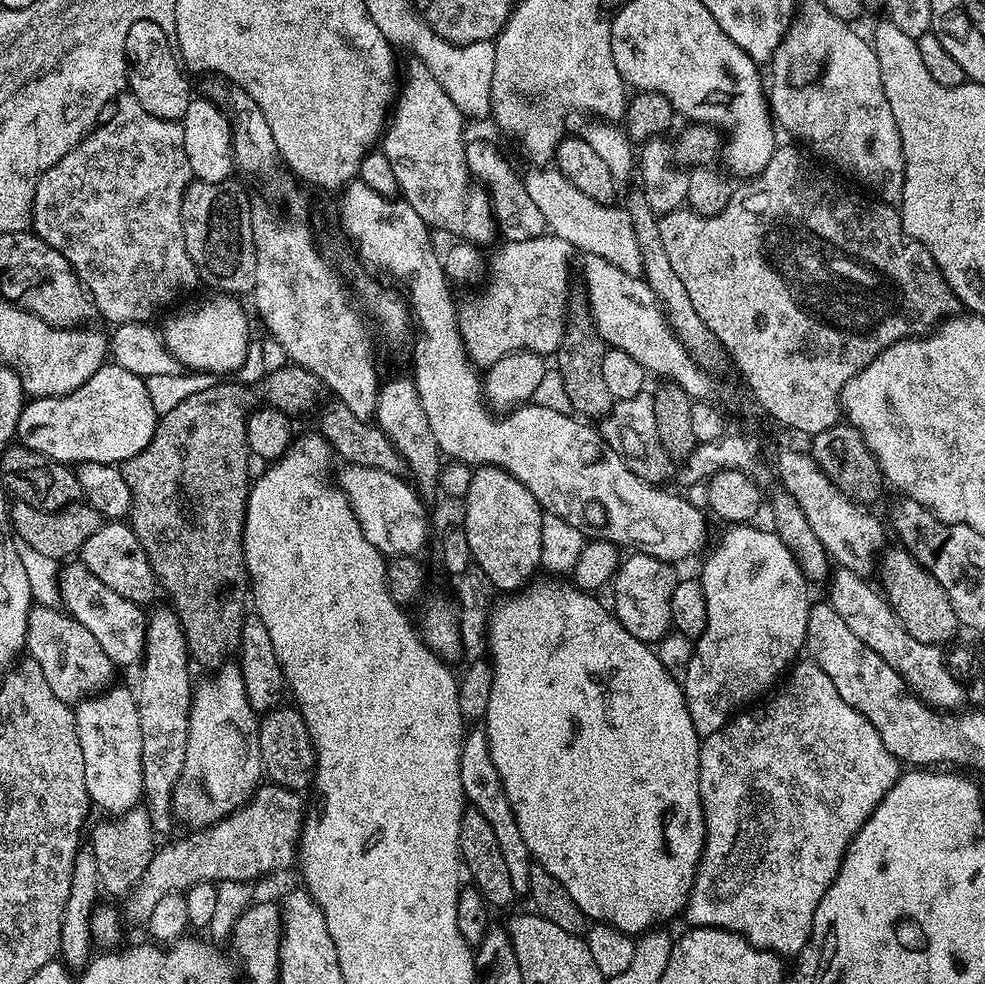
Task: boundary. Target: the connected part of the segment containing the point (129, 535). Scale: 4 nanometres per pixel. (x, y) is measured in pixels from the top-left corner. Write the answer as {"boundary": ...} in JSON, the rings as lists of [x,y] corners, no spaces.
{"boundary":[[[104,523],[98,530],[94,530],[94,534],[90,534],[90,538],[86,538],[79,550],[78,560],[86,566],[86,570],[90,570],[90,574],[94,574],[94,578],[98,578],[98,582],[106,582],[114,594],[122,594],[122,598],[130,602],[148,606],[156,596],[156,588],[158,592],[158,577],[148,561],[142,542],[138,542],[131,523]]]}

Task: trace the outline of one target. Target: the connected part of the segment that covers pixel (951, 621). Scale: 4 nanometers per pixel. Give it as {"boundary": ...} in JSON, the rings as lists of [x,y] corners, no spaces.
{"boundary":[[[885,547],[878,564],[879,587],[885,600],[894,610],[898,622],[902,622],[902,626],[906,626],[906,630],[918,638],[918,642],[937,646],[951,645],[956,631],[961,631],[962,626],[954,614],[954,606],[950,606],[950,598],[946,598],[946,590],[942,590],[938,578],[927,572],[904,547],[895,547]]]}

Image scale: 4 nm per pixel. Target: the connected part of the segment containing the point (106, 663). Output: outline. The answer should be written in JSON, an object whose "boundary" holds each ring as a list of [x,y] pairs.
{"boundary":[[[36,604],[28,611],[26,652],[31,660],[42,666],[42,674],[46,674],[50,690],[54,690],[56,697],[69,706],[79,704],[89,694],[107,685],[109,683],[107,680],[114,671],[112,659],[105,654],[102,646],[98,646],[94,634],[90,634],[90,630],[82,626],[82,622],[78,622],[56,606]]]}

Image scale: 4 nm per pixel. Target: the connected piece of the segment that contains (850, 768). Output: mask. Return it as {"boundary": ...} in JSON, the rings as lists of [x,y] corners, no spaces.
{"boundary":[[[811,662],[800,663],[793,663],[786,679],[779,685],[781,688],[777,696],[769,695],[760,702],[765,704],[757,703],[733,715],[732,719],[727,724],[723,724],[717,732],[701,739],[700,797],[706,834],[702,858],[696,868],[696,877],[688,895],[688,904],[683,910],[683,915],[688,916],[689,925],[737,932],[739,936],[748,939],[755,948],[775,952],[781,958],[795,958],[806,946],[814,926],[814,910],[818,910],[818,902],[822,902],[822,894],[826,894],[832,879],[840,873],[840,863],[844,861],[850,842],[856,837],[861,826],[868,821],[878,802],[882,802],[884,795],[892,789],[894,782],[902,774],[900,761],[894,758],[894,754],[890,754],[878,730],[874,730],[874,726],[870,726],[870,722],[866,722],[866,718],[862,718],[862,714],[858,714],[854,706],[842,702],[842,694],[838,694],[838,689],[834,686],[834,682],[830,682],[826,670]]]}

